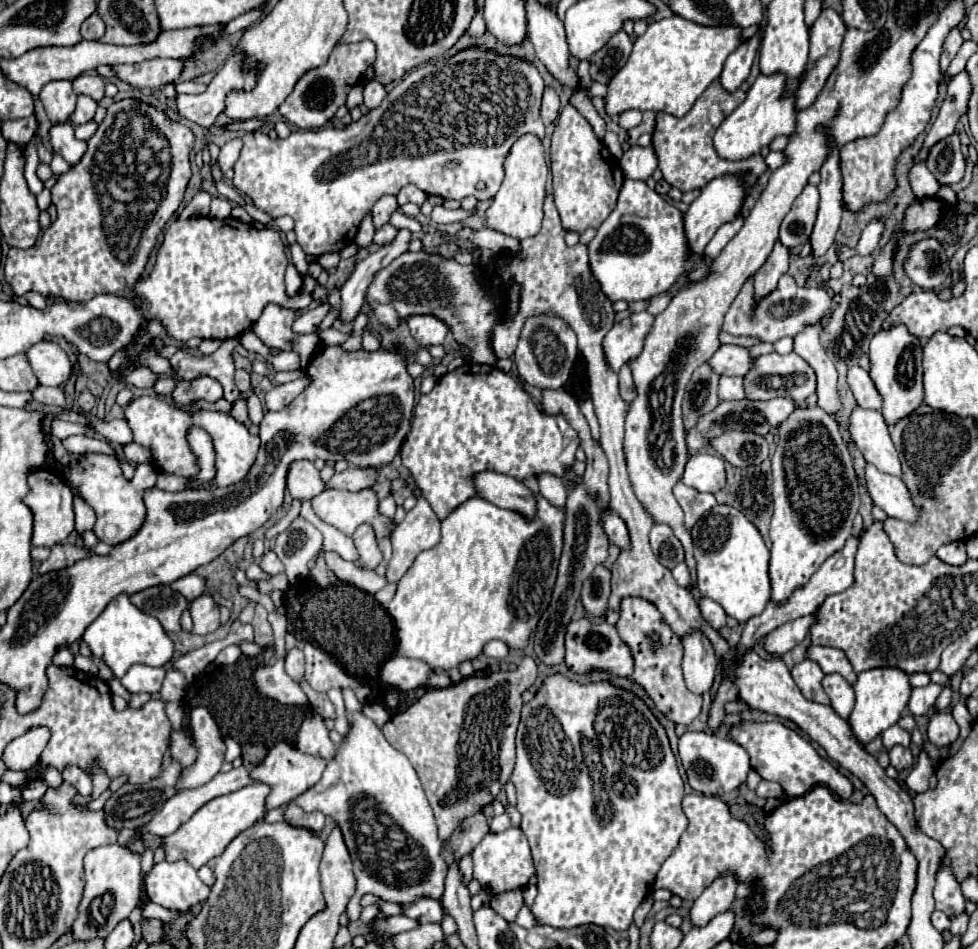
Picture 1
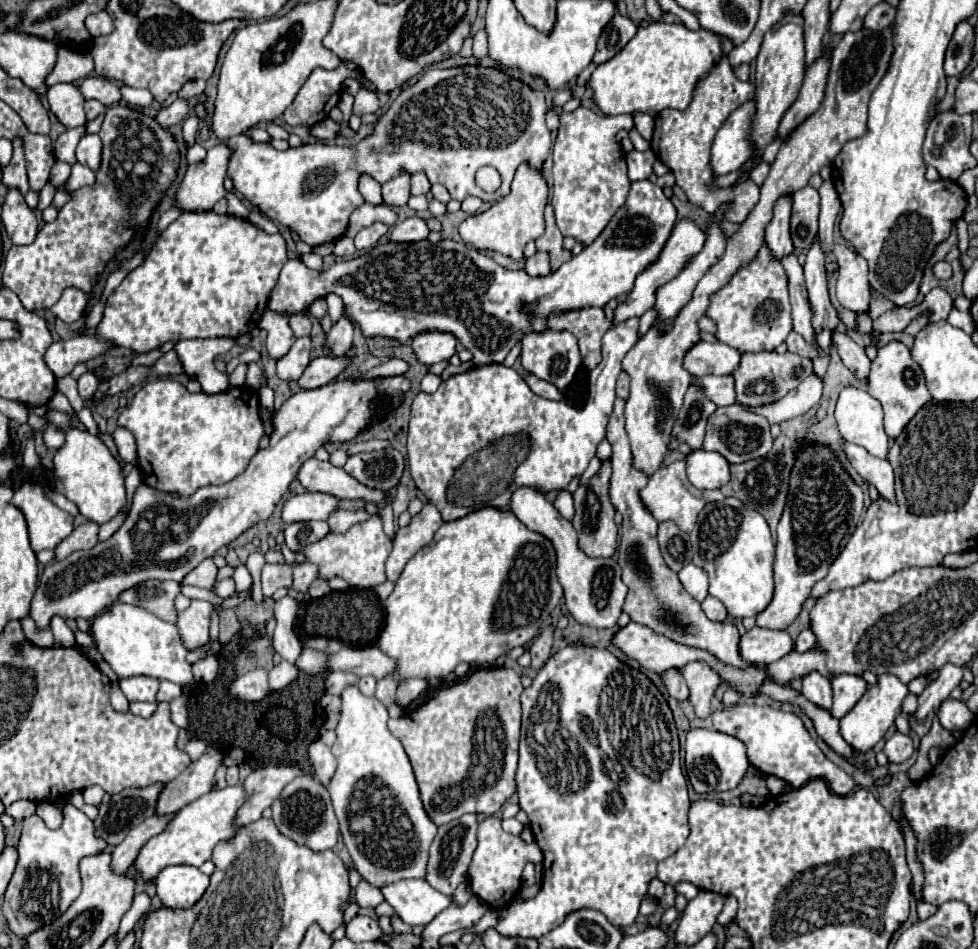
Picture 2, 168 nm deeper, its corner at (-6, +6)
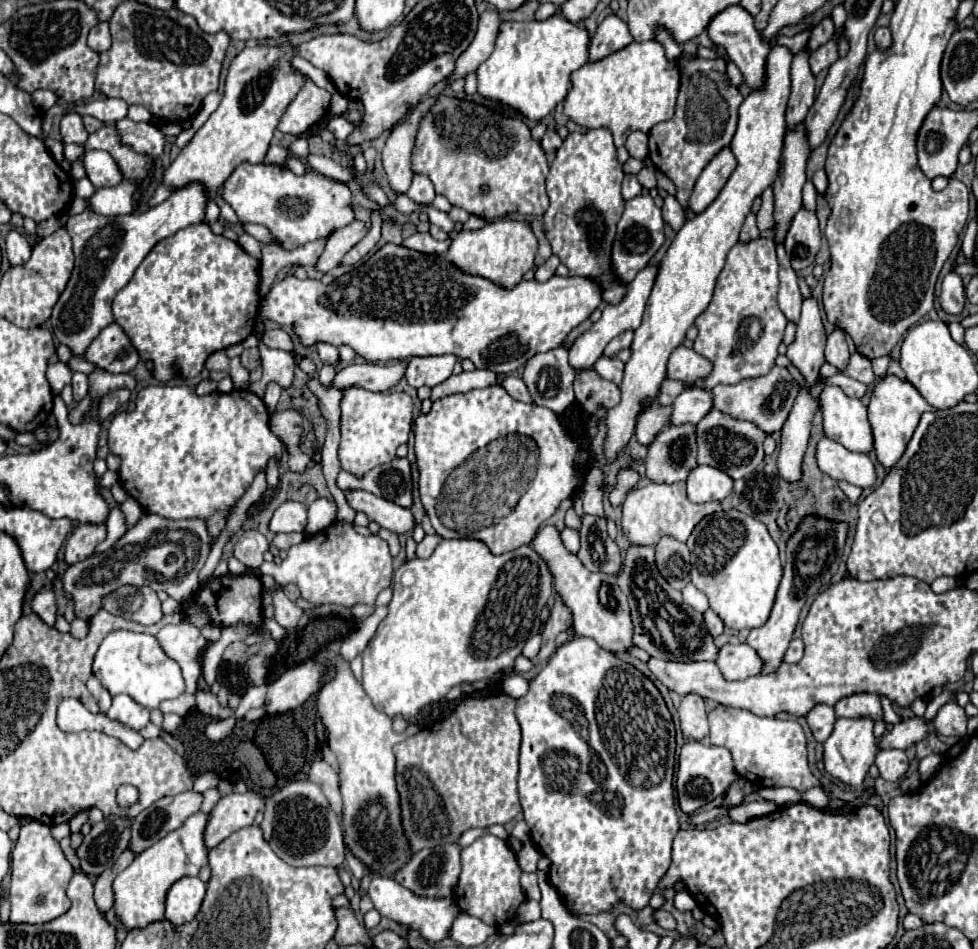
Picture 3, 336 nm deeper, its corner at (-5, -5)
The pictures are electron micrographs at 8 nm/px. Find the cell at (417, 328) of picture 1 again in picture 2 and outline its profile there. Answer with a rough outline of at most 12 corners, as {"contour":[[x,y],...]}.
{"contour":[[449,332],[413,336],[417,358],[431,366],[455,354]]}

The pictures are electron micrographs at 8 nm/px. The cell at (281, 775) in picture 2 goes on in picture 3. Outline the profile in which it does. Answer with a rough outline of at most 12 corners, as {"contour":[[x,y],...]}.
{"contour":[[230,793],[208,815],[206,849],[250,827],[266,799]]}

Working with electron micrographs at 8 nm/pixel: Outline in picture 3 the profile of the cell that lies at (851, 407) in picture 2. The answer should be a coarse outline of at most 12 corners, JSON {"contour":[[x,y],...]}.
{"contour":[[840,387],[820,391],[826,437],[856,453],[872,451],[860,399]]}

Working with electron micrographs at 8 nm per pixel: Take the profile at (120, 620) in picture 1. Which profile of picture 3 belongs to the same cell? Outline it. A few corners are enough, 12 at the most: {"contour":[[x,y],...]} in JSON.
{"contour":[[108,633],[92,673],[146,709],[184,693],[154,635]]}

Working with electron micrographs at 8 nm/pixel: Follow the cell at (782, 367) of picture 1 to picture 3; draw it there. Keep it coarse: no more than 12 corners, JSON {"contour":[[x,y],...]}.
{"contour":[[786,367],[712,389],[714,409],[782,429],[798,383]]}

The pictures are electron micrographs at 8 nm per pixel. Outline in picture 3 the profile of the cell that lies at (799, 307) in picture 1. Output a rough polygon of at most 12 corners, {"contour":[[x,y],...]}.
{"contour":[[774,241],[736,243],[694,351],[712,363],[680,391],[734,385],[774,367],[786,319]]}

